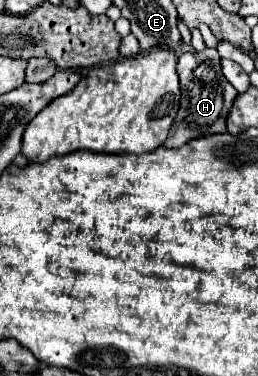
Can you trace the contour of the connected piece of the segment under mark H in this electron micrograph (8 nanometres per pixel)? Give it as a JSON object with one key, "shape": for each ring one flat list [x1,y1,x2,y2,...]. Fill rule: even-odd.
{"shape":[[206,48,204,52,184,52,178,58,178,76,180,76,180,110,174,118,170,134,164,142,166,148,180,148,194,138,222,134,226,130,230,108,238,96,238,92,230,86,230,82,222,74,220,54,214,48]]}

